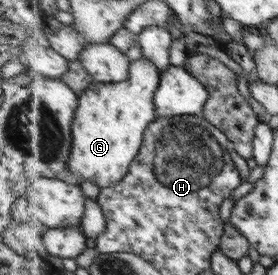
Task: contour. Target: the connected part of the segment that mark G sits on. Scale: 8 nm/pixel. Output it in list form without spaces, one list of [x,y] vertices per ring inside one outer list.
[[[147,57],[132,60],[129,79],[119,83],[92,83],[80,96],[80,106],[75,120],[74,151],[70,161],[70,171],[81,185],[83,181],[94,181],[101,188],[111,187],[123,181],[130,173],[131,166],[142,153],[145,145],[146,131],[158,118],[156,96],[162,85],[162,71],[159,66]]]

